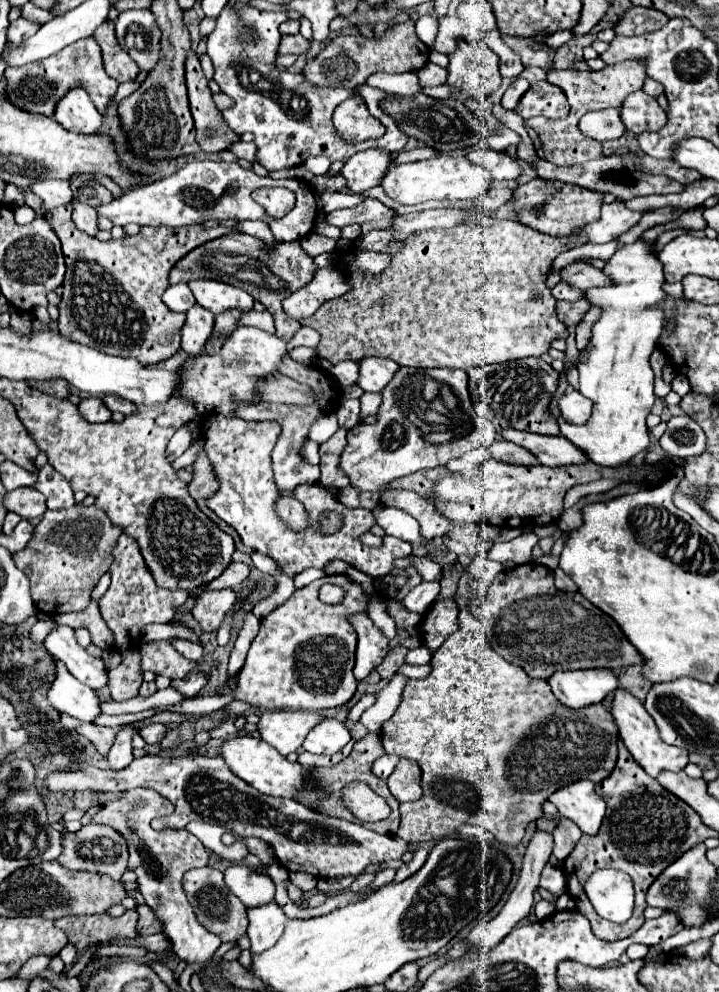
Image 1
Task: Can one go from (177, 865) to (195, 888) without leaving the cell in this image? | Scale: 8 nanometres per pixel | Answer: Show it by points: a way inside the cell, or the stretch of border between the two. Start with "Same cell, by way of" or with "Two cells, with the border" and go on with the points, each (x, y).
Two cells, with the border (209, 865), (188, 870), (182, 878), (181, 885), (188, 897), (188, 902), (192, 905), (197, 923), (200, 923), (209, 933), (220, 937), (223, 943)

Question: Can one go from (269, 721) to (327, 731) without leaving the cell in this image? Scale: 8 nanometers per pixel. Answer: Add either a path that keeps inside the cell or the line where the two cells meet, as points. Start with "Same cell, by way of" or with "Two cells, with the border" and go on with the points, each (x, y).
Two cells, with the border (303, 746), (304, 740), (307, 738), (307, 735), (317, 725), (320, 725), (320, 722), (323, 722), (325, 719), (327, 719), (327, 717)

